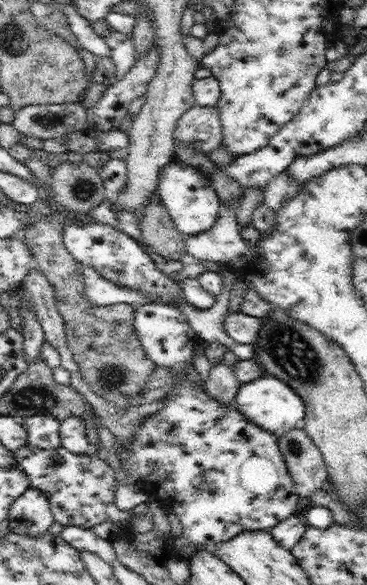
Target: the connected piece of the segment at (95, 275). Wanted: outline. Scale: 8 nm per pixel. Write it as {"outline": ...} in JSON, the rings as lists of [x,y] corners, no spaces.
{"outline":[[[78,262],[77,265],[83,271],[83,284],[85,285],[85,295],[89,303],[97,306],[107,306],[112,304],[131,304],[131,306],[153,303],[153,299],[147,297],[143,291],[133,290],[127,286],[121,286],[107,278],[103,278],[95,268]]]}

